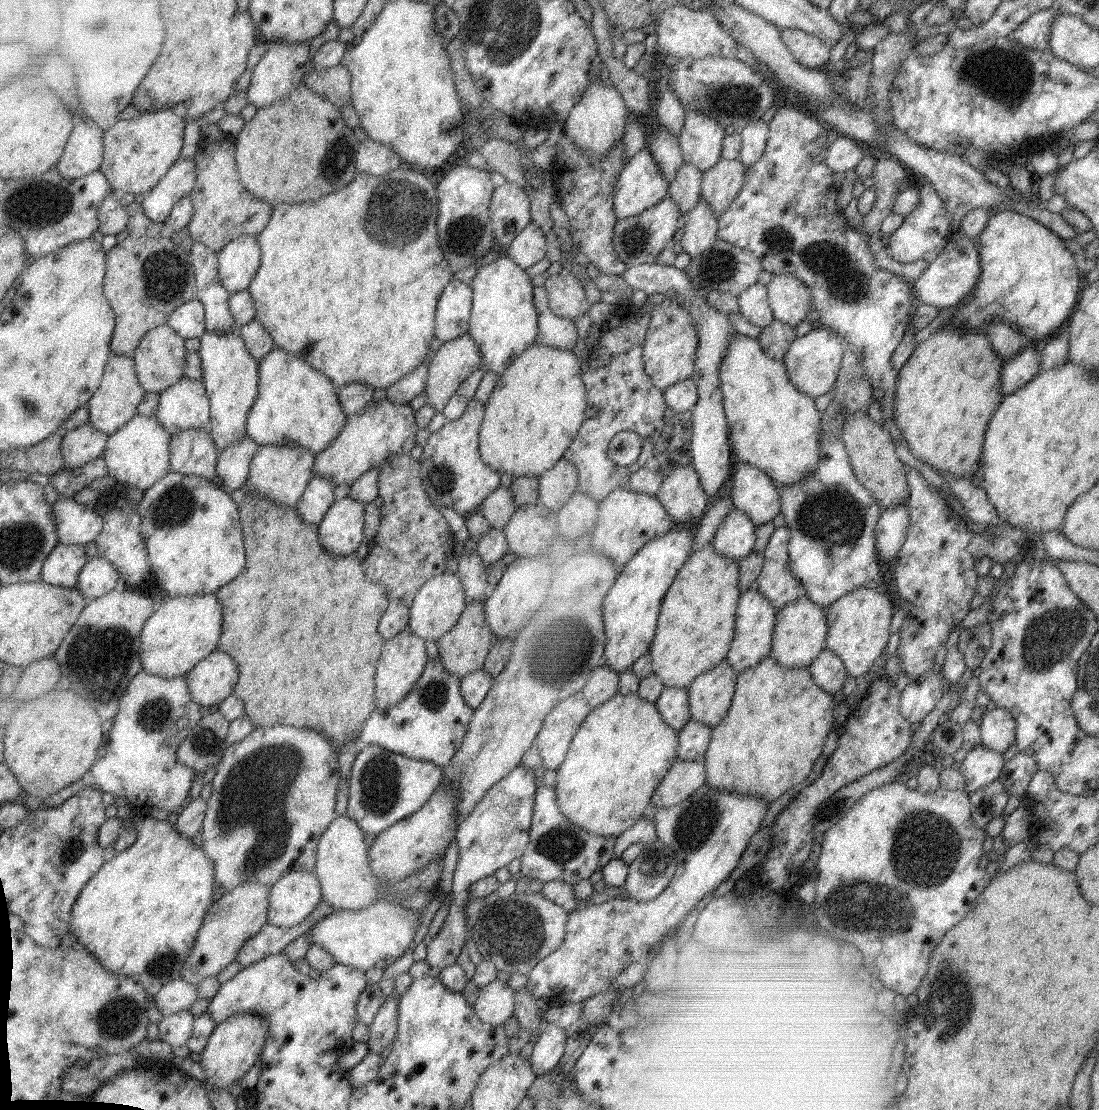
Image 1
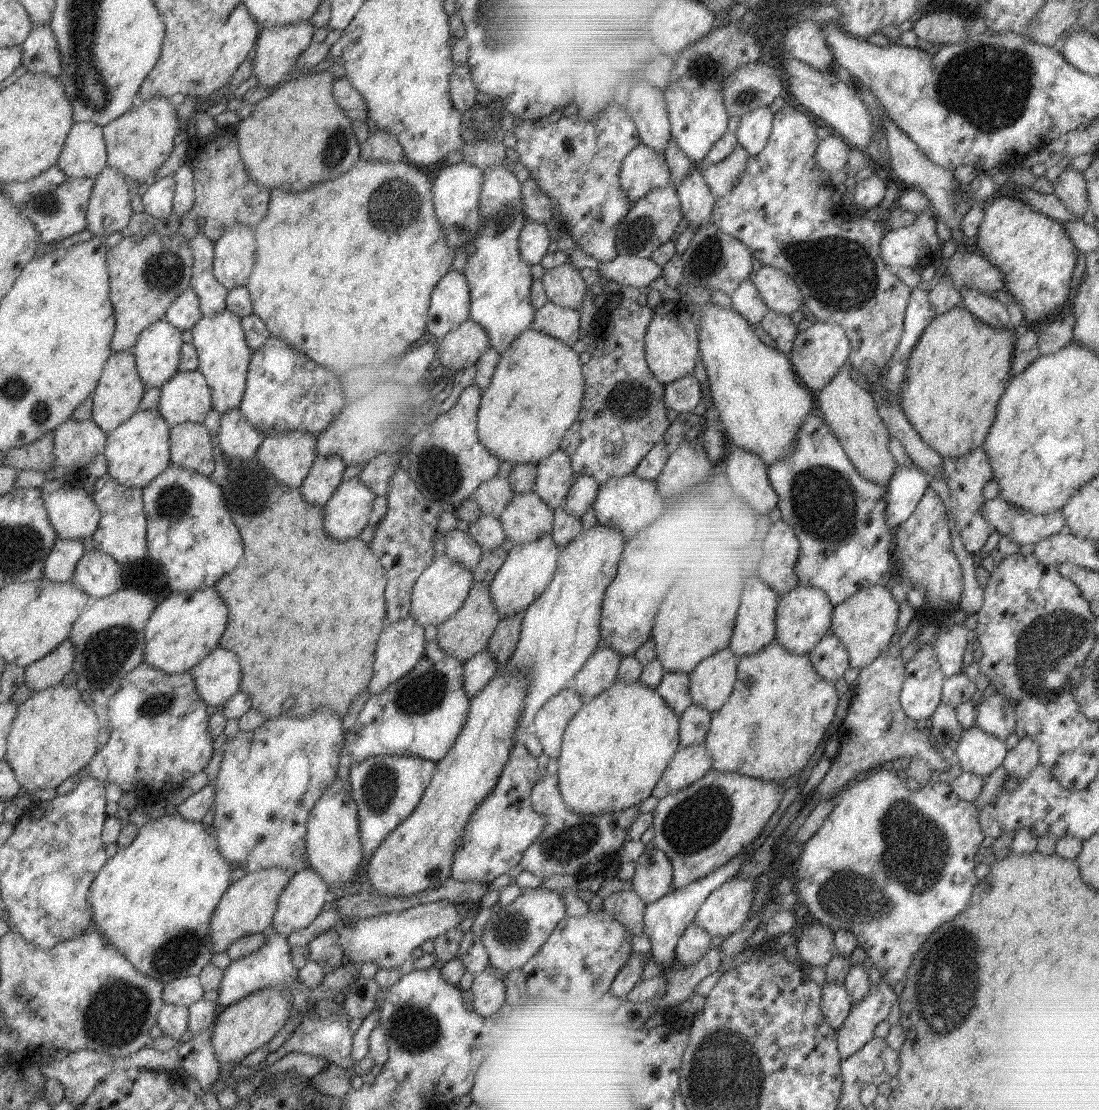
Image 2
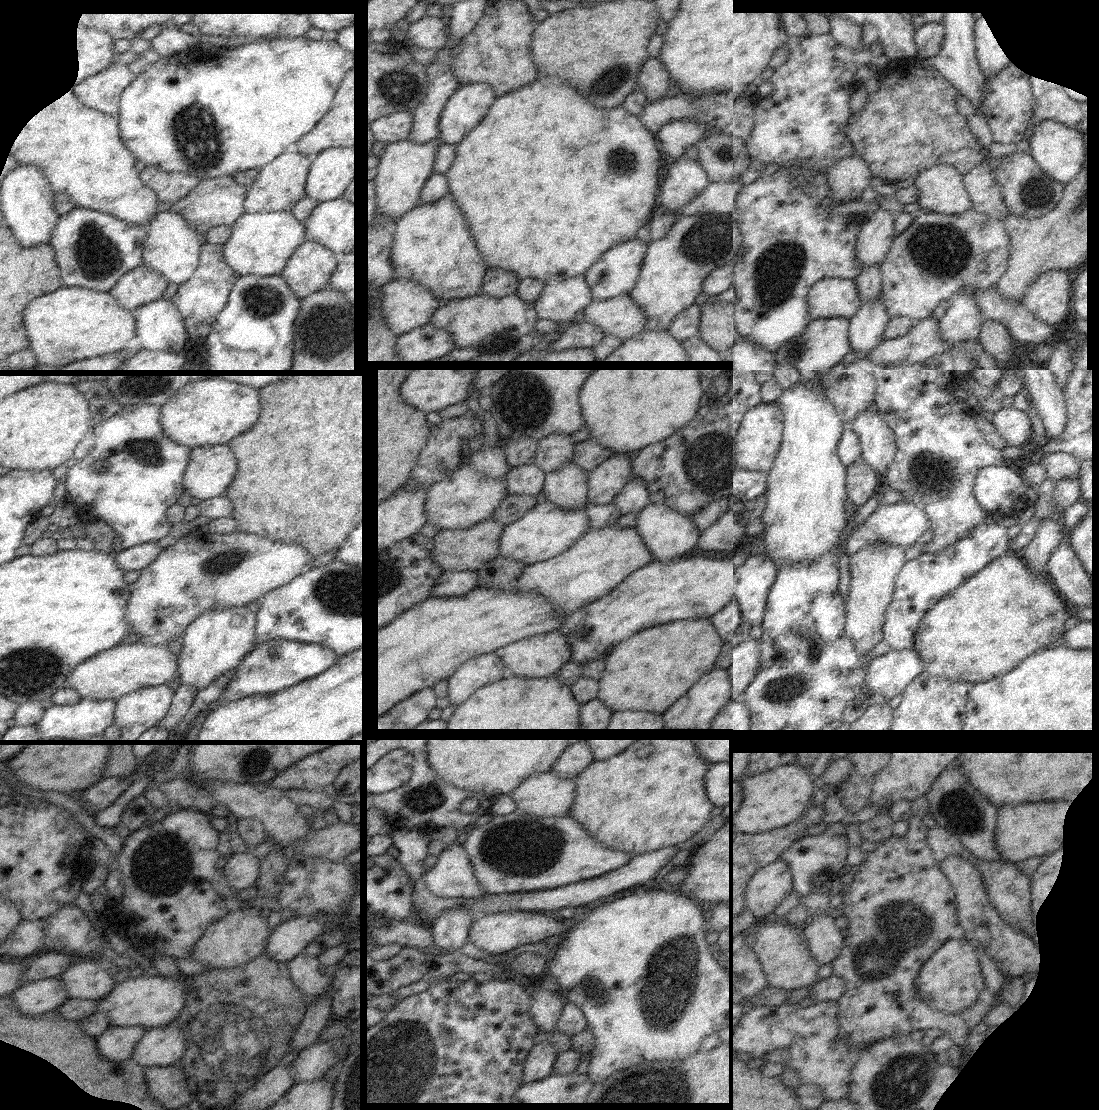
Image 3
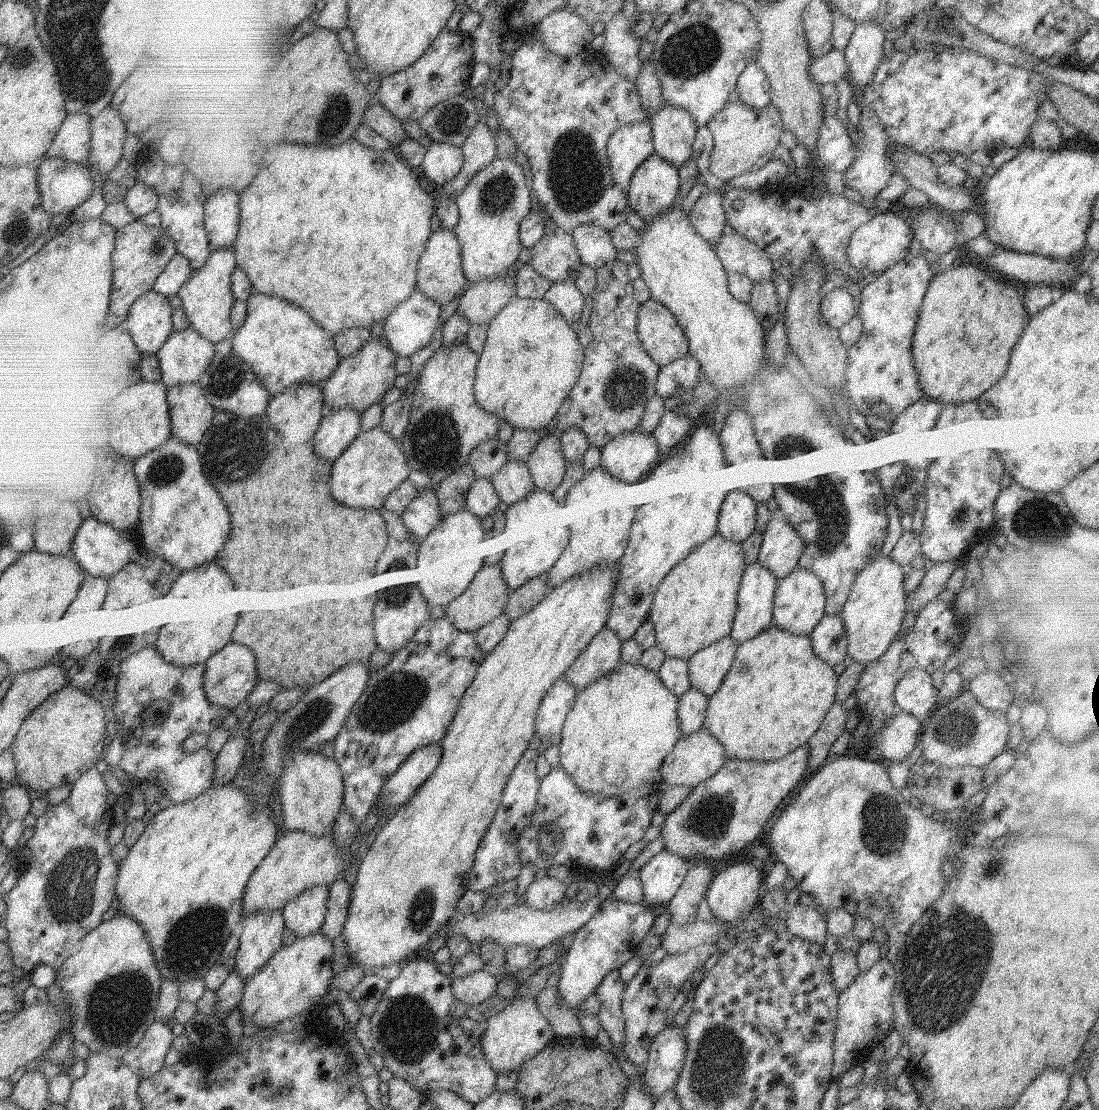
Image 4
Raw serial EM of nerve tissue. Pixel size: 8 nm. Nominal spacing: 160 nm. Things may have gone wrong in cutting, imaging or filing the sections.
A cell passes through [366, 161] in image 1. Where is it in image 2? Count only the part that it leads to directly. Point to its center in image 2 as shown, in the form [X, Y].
[381, 146]

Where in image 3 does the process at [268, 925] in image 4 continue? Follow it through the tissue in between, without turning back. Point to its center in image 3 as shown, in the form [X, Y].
[89, 718]

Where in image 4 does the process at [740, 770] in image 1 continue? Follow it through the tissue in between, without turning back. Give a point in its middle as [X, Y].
[777, 692]

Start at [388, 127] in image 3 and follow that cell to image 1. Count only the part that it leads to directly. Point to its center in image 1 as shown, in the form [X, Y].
[188, 321]

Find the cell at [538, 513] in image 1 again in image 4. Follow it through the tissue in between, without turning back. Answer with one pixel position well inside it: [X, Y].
[512, 481]

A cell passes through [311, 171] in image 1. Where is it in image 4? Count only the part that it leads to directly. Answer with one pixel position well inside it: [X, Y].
[311, 98]

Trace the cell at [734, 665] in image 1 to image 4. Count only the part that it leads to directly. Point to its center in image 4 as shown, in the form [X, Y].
[755, 594]

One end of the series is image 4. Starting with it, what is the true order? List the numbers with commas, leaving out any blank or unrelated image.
4, 3, 2, 1

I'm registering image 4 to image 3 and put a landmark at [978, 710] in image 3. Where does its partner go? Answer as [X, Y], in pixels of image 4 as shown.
[1005, 454]

